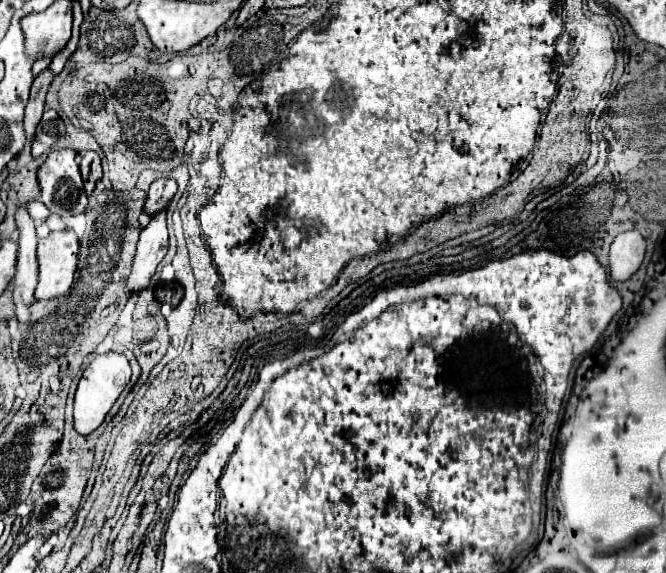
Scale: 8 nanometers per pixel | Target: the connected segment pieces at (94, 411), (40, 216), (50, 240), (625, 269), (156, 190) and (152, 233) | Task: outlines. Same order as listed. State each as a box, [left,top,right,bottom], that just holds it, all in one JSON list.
[[75,352,131,436],[27,200,49,222],[35,228,79,300],[609,230,645,282],[143,178,177,218],[125,212,167,294]]

